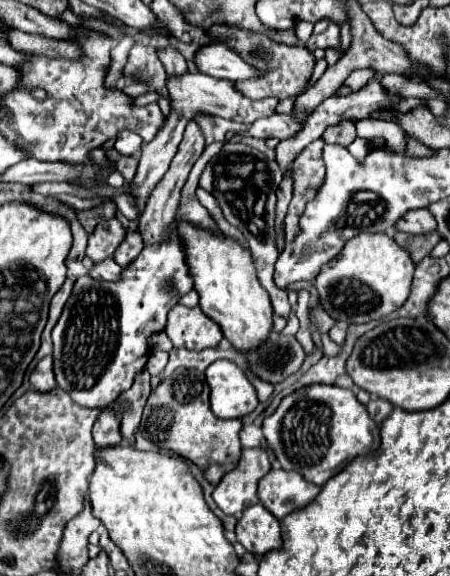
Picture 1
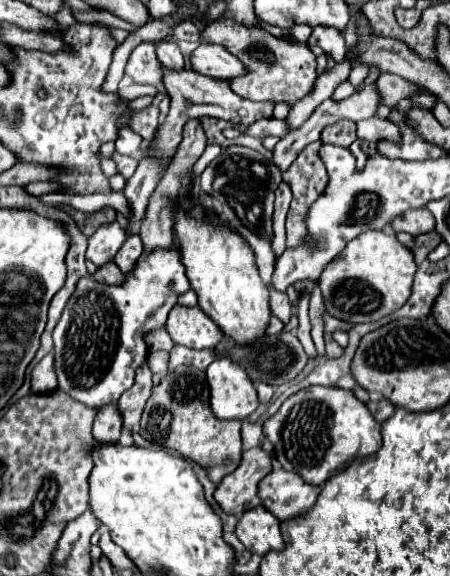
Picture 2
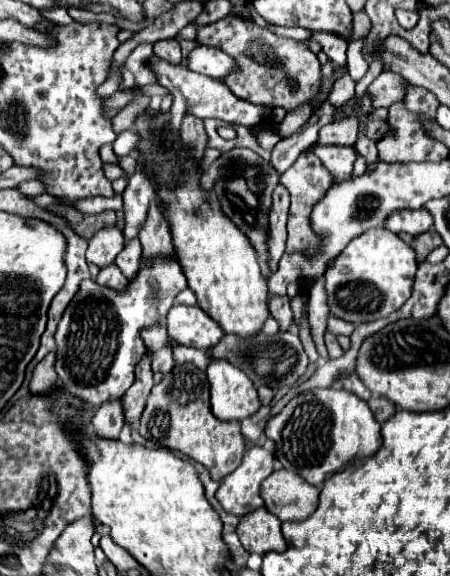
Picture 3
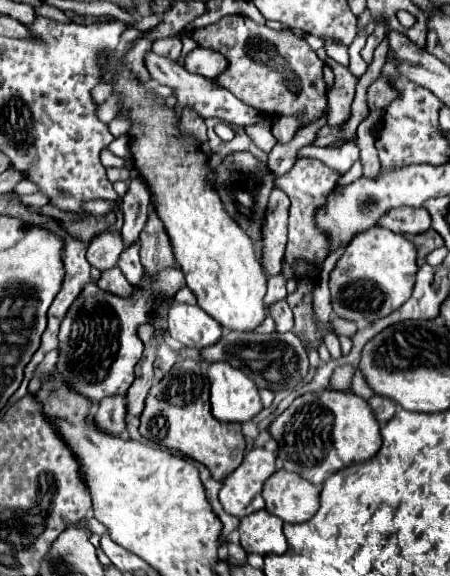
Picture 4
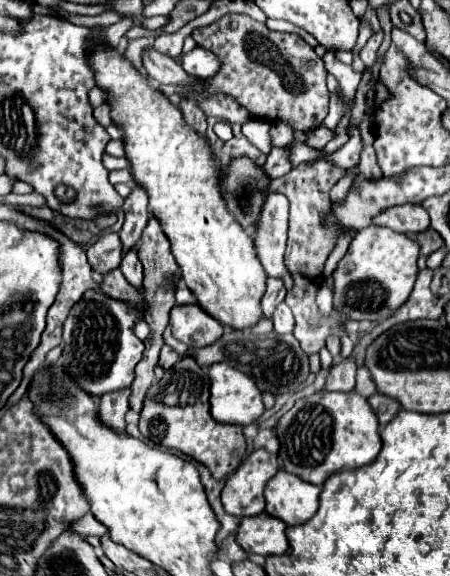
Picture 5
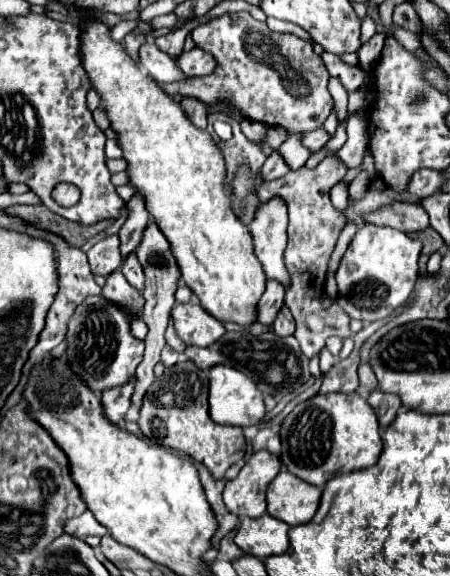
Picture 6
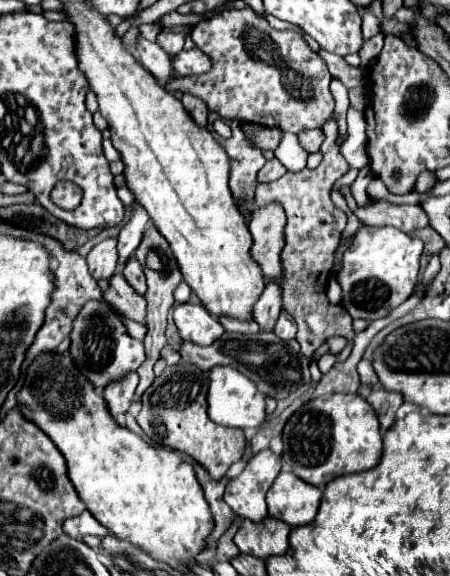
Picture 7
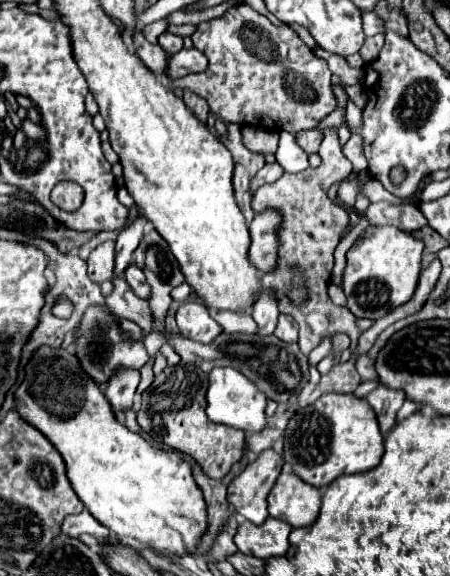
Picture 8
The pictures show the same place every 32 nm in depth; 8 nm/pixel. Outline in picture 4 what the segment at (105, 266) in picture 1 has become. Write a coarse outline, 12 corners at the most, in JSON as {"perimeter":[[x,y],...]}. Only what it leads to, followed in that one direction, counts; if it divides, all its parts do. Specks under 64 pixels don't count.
{"perimeter":[[120,268],[102,272],[98,286],[116,296],[132,296]]}

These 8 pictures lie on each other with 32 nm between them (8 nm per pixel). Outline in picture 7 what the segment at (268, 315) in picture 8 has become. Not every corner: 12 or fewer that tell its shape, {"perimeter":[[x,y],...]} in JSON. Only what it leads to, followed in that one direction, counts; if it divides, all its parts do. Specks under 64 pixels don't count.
{"perimeter":[[268,284],[260,294],[260,332],[272,332],[280,314],[280,288]]}

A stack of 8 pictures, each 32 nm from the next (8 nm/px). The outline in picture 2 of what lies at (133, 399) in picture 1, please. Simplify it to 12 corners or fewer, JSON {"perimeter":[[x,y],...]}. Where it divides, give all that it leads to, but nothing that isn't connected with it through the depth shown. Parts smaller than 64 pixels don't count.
{"perimeter":[[148,360],[118,400],[124,428],[140,422],[152,390]]}

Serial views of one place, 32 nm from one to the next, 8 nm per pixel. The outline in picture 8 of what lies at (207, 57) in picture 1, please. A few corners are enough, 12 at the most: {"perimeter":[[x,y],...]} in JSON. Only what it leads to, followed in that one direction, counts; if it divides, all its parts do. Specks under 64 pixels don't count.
{"perimeter":[[196,48],[168,56],[170,80],[204,72],[208,60]]}

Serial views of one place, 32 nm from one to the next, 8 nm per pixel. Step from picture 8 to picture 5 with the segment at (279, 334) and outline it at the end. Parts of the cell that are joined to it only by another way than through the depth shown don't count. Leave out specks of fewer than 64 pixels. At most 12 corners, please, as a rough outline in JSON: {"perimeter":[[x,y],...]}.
{"perimeter":[[286,304],[274,312],[274,332],[288,334],[294,330],[294,316]]}

